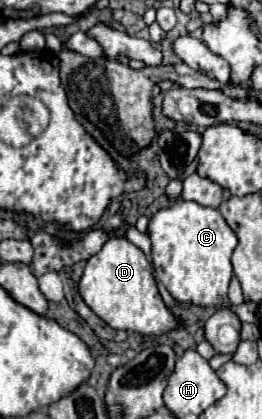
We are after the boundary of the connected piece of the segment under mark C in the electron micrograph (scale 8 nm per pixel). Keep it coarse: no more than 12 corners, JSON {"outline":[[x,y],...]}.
{"outline":[[178,200],[148,220],[156,278],[178,302],[228,304],[238,238]]}

